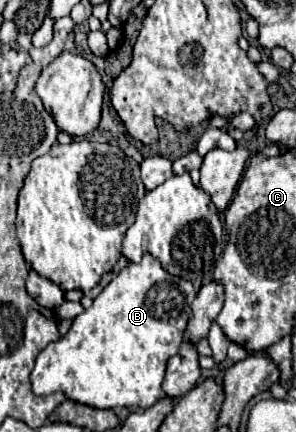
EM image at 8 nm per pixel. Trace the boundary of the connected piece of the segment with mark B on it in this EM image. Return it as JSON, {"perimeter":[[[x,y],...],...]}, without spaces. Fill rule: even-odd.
{"perimeter":[[[150,253],[142,255],[140,263],[128,263],[94,299],[90,309],[84,309],[74,321],[70,331],[56,343],[50,343],[38,353],[34,371],[30,375],[32,391],[36,395],[48,395],[54,391],[64,391],[72,401],[96,407],[96,409],[148,409],[164,397],[160,389],[166,361],[178,353],[184,341],[184,329],[190,317],[190,305],[196,299],[196,289],[190,281],[170,275],[162,269],[160,261]]]}

